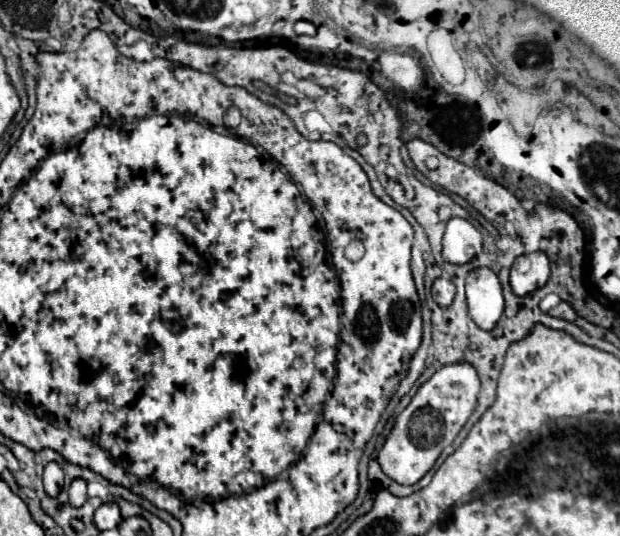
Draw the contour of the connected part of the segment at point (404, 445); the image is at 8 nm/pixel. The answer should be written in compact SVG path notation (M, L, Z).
M459 362L439 368L431 380L417 390L411 404L397 416L393 430L379 450L379 464L383 466L383 472L399 484L419 482L471 416L473 408L477 406L477 392L479 376L471 364Z

